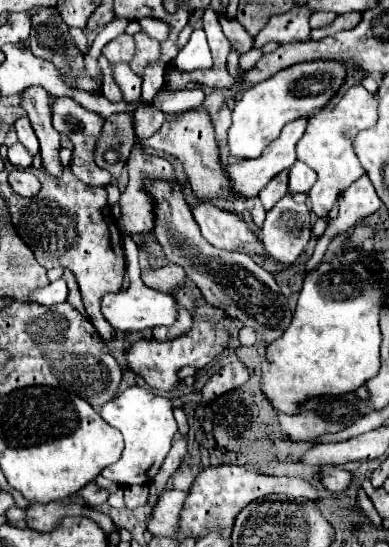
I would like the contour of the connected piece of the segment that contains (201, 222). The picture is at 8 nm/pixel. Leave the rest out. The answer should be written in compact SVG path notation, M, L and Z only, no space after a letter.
M200 203L192 209L194 219L202 231L202 237L214 247L226 251L250 251L256 255L266 255L262 241L248 229L246 221L242 221L236 213L222 211L210 203Z

